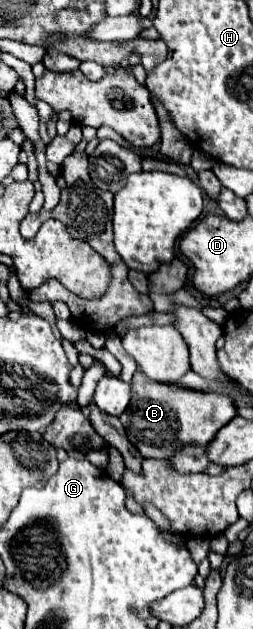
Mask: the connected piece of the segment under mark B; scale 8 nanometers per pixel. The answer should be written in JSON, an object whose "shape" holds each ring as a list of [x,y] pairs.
{"shape":[[[137,370],[131,380],[131,406],[127,406],[119,420],[125,426],[127,438],[137,446],[143,458],[169,458],[185,444],[207,446],[215,432],[231,418],[235,418],[235,404],[231,398],[159,384]]]}

